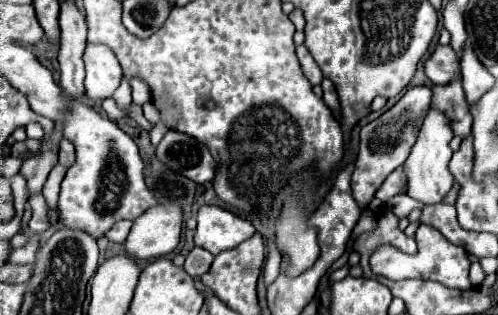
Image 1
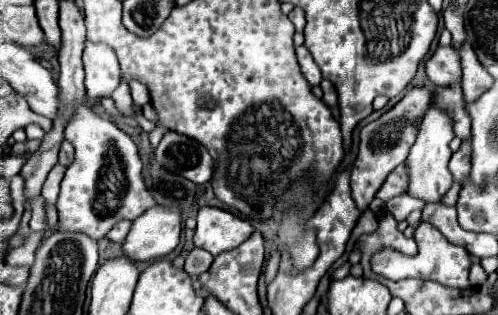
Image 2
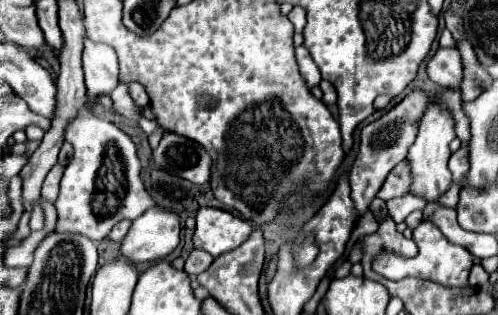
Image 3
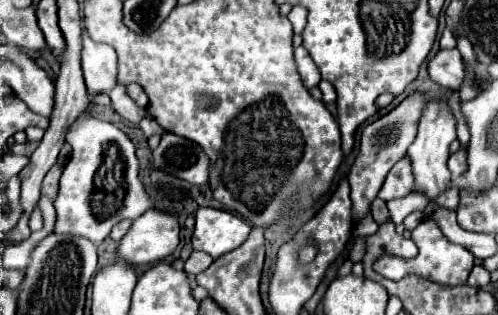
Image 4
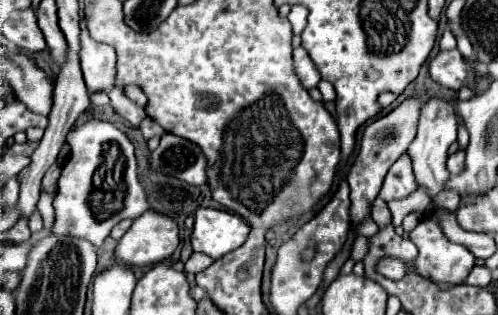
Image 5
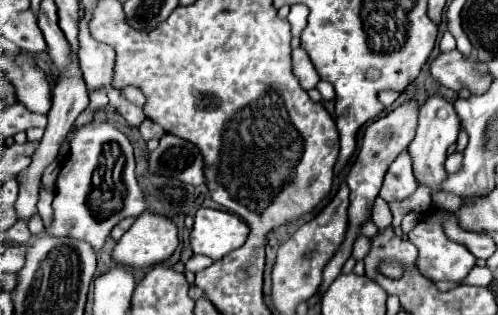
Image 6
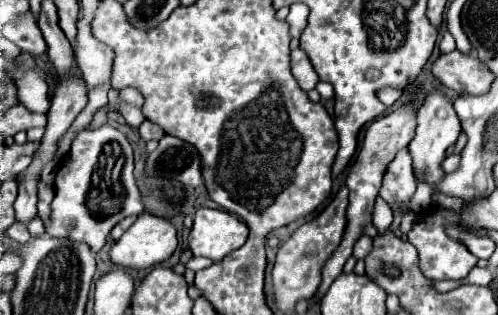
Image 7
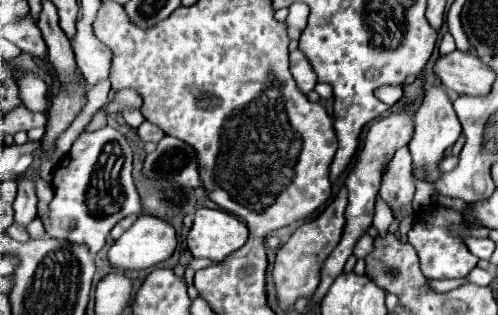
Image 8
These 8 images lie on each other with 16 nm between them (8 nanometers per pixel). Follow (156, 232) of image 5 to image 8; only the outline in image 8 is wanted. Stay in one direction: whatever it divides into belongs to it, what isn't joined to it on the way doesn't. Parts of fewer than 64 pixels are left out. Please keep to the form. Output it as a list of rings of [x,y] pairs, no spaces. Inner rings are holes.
[[[140,214],[138,220],[132,224],[130,230],[126,230],[110,248],[108,260],[114,268],[118,270],[146,270],[152,268],[172,256],[176,250],[178,240],[176,240],[176,230],[170,222],[150,216],[150,214]]]

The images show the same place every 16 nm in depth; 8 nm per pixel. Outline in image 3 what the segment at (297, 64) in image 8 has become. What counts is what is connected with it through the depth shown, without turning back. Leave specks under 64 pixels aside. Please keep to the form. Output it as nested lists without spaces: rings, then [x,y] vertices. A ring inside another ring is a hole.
[[[298,46],[296,48],[296,60],[298,60],[298,66],[300,66],[300,74],[304,76],[304,80],[308,82],[308,86],[318,86],[320,80],[322,80],[320,70],[314,64],[310,52],[304,46]]]

